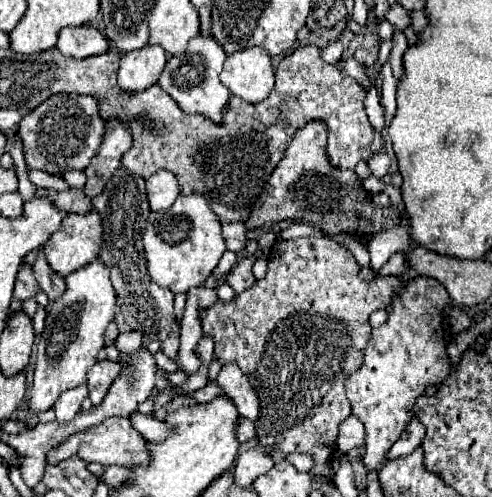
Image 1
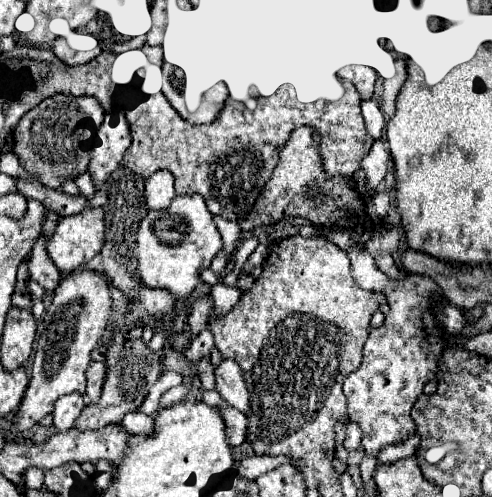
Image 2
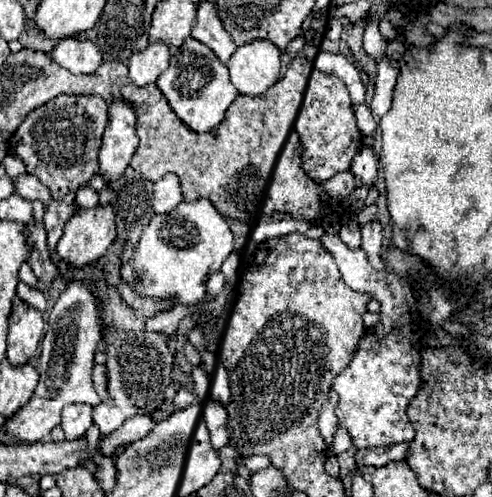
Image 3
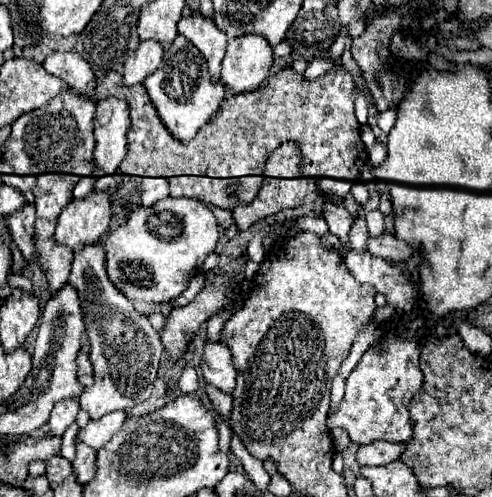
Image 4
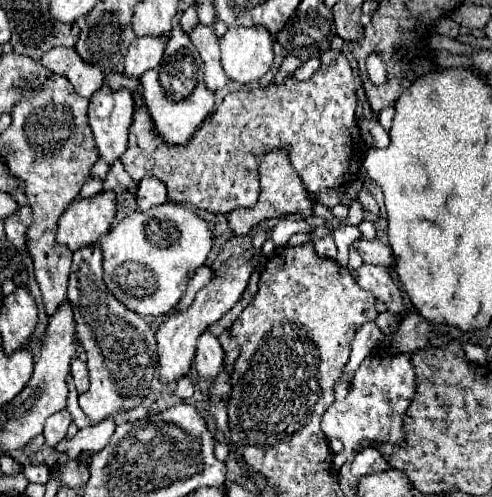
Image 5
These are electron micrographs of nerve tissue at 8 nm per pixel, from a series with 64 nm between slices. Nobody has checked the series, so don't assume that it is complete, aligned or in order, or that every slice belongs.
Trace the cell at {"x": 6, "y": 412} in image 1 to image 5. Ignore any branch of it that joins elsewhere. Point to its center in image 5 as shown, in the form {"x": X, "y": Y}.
{"x": 0, "y": 378}

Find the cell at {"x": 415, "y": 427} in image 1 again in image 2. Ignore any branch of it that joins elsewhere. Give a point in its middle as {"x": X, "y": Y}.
{"x": 403, "y": 450}

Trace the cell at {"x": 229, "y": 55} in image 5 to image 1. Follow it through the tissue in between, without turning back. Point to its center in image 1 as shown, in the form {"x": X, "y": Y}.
{"x": 250, "y": 75}

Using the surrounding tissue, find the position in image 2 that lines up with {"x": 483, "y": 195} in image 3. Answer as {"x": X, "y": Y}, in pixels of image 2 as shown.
{"x": 485, "y": 196}

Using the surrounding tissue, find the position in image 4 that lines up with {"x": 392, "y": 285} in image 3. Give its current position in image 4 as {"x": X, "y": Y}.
{"x": 400, "y": 277}

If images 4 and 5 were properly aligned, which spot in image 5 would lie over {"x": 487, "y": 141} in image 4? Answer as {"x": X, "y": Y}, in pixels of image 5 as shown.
{"x": 487, "y": 128}

